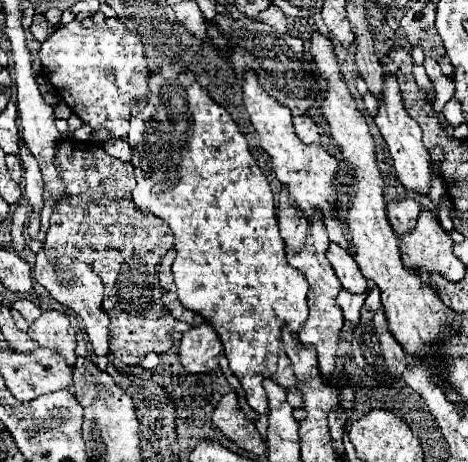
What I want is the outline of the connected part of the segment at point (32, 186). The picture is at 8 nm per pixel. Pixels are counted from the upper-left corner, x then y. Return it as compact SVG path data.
M19 127L19 159L23 165L23 177L25 177L25 197L33 211L41 211L43 207L43 179L37 165L37 159L27 151L25 139L21 139L21 127Z

